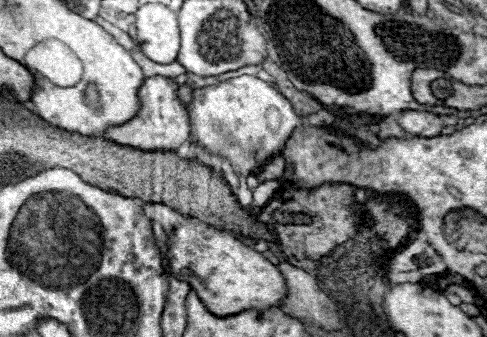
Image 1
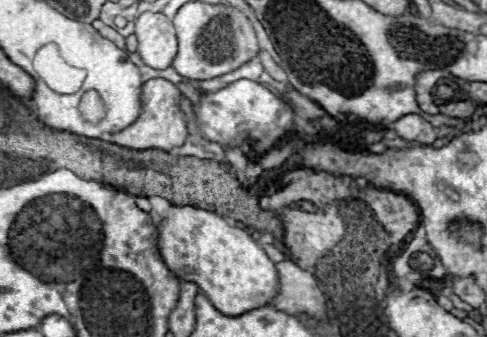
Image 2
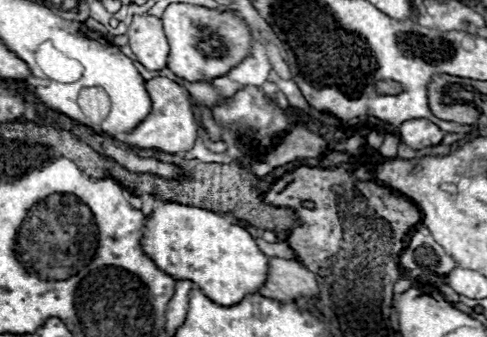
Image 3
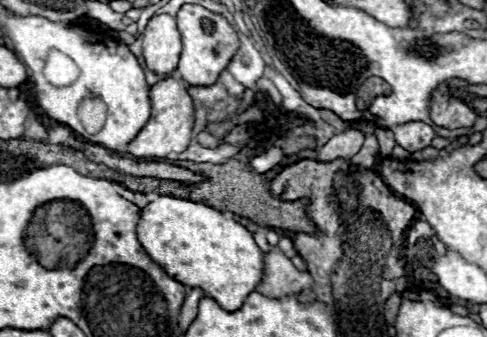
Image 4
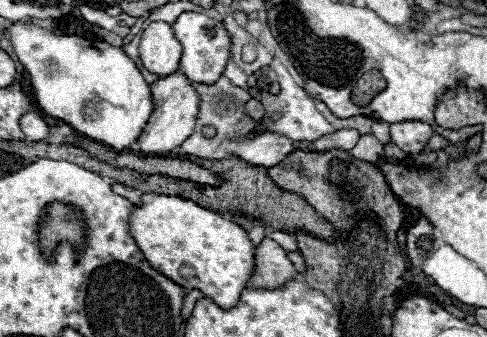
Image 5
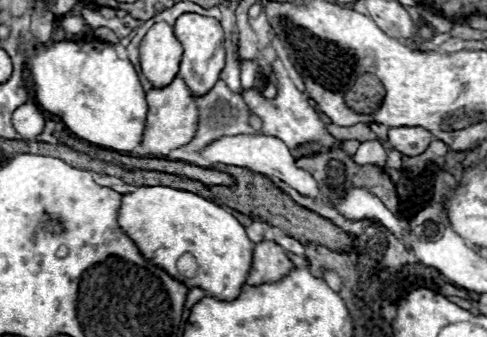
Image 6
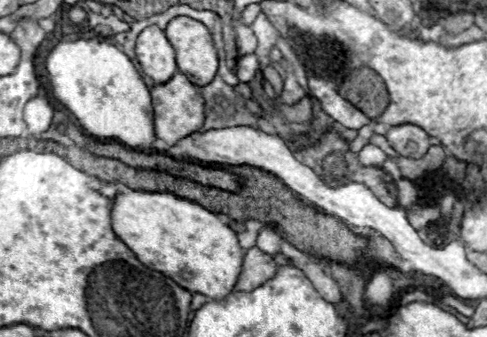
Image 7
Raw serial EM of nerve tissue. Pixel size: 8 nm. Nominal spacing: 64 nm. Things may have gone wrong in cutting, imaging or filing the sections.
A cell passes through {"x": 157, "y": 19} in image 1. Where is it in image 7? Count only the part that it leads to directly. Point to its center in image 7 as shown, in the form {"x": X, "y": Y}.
{"x": 158, "y": 59}

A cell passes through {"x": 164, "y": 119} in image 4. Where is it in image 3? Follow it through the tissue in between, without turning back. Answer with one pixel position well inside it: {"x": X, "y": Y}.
{"x": 173, "y": 129}

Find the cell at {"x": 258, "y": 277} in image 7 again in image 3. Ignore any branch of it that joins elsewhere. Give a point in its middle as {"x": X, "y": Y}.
{"x": 288, "y": 281}

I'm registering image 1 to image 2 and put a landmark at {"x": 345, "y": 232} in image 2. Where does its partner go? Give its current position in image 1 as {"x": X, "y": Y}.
{"x": 346, "y": 236}

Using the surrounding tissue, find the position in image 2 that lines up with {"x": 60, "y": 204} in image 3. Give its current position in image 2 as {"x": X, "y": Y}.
{"x": 58, "y": 202}

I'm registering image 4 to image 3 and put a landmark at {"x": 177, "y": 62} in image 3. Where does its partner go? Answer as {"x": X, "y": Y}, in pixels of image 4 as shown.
{"x": 185, "y": 62}

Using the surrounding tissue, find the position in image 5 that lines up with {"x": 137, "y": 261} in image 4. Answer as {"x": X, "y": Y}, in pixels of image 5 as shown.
{"x": 138, "y": 264}

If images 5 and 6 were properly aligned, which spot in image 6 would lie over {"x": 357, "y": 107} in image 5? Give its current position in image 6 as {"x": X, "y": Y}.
{"x": 356, "y": 113}

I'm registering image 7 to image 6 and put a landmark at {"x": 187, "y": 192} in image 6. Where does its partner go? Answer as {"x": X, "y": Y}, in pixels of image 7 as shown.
{"x": 188, "y": 203}

